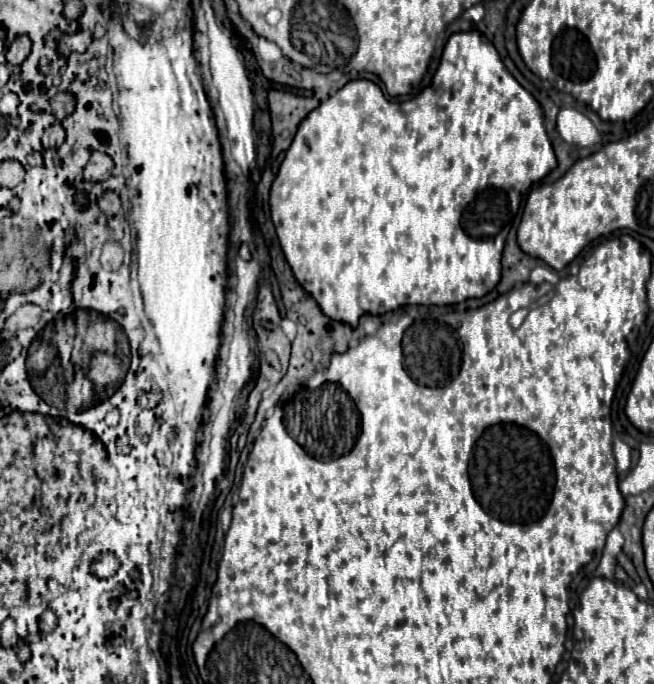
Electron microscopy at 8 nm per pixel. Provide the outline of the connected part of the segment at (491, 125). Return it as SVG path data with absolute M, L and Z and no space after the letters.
M479 32L453 34L443 50L439 68L435 72L435 88L425 88L419 96L405 102L389 102L381 88L371 80L353 80L343 86L335 96L317 106L299 126L291 148L279 168L271 186L271 220L275 224L285 259L297 282L313 296L321 312L331 320L357 326L363 314L385 314L407 304L423 306L447 306L459 304L467 298L483 298L501 279L501 252L511 228L513 214L521 206L521 198L533 184L541 182L551 170L557 168L553 146L547 138L543 123L543 110L539 102L507 72L493 44Z

